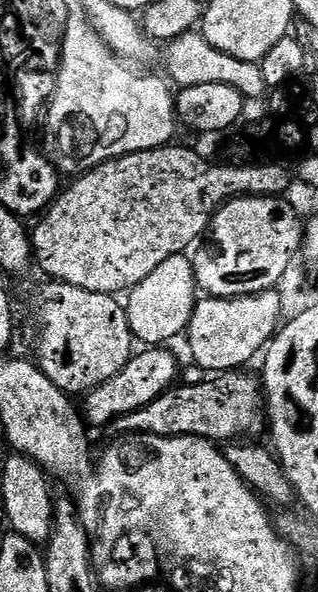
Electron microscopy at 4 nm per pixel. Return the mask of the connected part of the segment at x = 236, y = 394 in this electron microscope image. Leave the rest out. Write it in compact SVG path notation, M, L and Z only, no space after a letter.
M223 372L212 382L195 382L192 386L176 385L174 388L166 390L157 400L145 404L132 414L126 414L124 418L118 418L113 423L114 429L119 429L120 435L128 434L152 434L162 438L206 438L212 444L231 444L236 440L243 440L246 434L255 434L265 426L265 395L260 383L255 382L247 372Z

